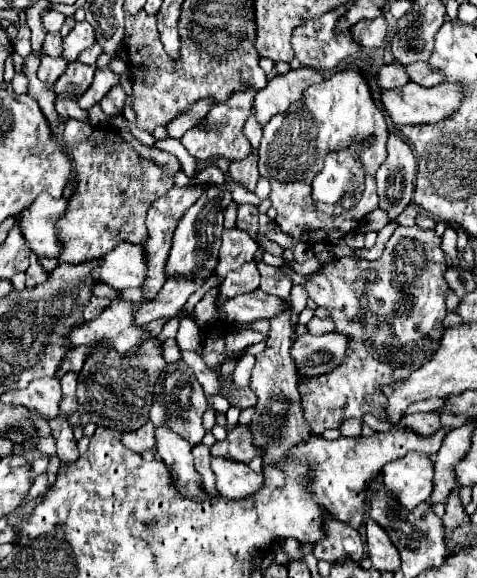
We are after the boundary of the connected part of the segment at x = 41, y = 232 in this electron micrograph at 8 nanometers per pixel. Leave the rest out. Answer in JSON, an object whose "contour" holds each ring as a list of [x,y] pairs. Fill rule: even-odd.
{"contour":[[[40,194],[26,210],[16,216],[20,232],[28,242],[28,248],[38,256],[56,258],[60,254],[60,242],[56,242],[56,220],[64,214],[68,202],[64,198],[48,198]]]}

